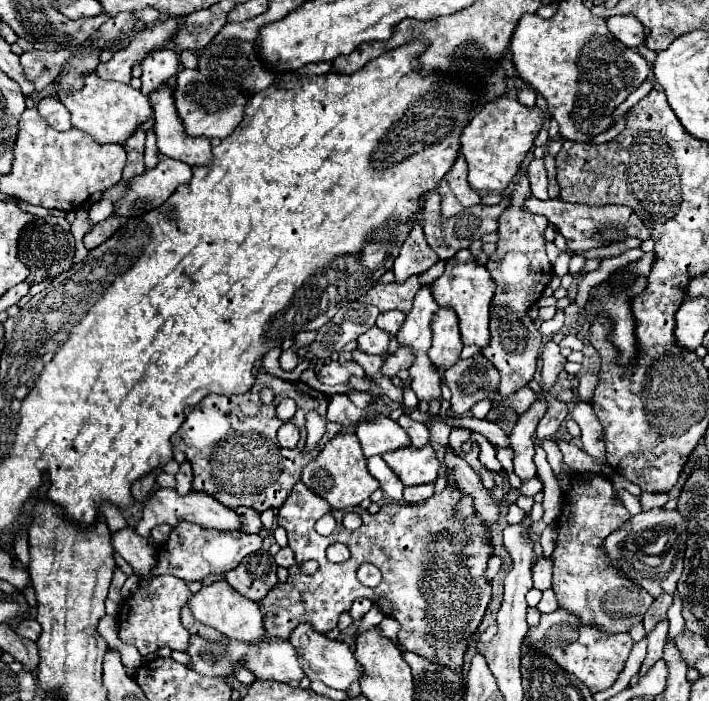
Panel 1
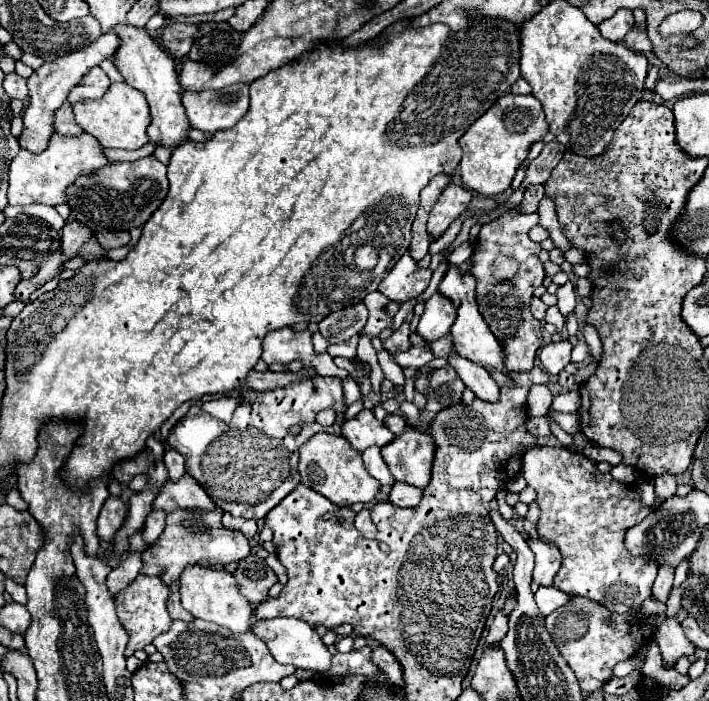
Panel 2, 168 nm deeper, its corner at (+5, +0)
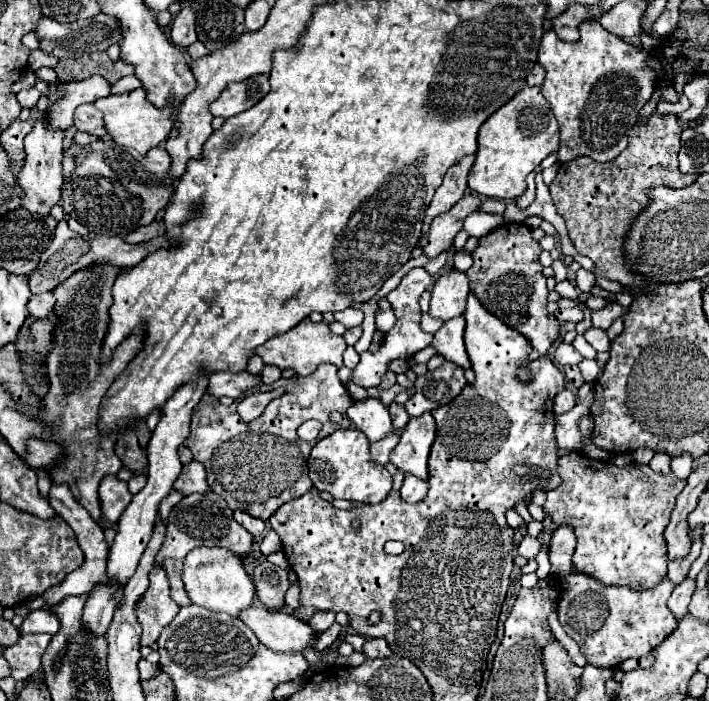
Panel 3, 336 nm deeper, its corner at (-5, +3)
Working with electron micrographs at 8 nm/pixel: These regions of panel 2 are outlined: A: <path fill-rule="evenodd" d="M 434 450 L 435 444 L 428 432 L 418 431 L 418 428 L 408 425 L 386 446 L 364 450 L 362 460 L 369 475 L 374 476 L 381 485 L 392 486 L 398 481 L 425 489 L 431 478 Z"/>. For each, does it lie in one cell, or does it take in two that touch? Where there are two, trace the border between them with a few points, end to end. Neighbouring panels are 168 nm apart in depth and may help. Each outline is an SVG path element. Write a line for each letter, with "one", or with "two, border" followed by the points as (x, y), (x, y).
A: two, border (381, 447), (379, 450), (380, 456), (386, 463), (395, 481)

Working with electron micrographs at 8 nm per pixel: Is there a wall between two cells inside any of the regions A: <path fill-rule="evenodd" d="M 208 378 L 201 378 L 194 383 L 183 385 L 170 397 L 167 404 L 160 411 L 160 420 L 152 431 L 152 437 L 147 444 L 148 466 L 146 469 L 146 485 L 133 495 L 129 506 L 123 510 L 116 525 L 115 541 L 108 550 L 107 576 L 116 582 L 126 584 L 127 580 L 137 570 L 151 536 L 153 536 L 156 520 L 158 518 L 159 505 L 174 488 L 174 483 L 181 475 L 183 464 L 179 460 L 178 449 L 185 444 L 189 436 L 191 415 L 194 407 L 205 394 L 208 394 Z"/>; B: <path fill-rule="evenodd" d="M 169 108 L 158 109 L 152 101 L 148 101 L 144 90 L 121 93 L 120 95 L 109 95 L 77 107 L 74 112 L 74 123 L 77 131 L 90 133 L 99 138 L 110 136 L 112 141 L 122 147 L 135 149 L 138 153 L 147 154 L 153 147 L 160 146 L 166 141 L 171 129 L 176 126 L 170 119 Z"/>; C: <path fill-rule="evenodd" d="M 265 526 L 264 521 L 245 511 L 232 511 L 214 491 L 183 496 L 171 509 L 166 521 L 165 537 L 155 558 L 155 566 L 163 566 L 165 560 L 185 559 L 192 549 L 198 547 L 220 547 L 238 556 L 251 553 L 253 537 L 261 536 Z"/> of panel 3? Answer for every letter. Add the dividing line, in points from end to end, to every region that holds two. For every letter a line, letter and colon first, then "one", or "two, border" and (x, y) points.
A: one
B: two, border (91, 104), (102, 115), (102, 121), (108, 135)
C: two, border (234, 511), (232, 513), (234, 520), (253, 536)

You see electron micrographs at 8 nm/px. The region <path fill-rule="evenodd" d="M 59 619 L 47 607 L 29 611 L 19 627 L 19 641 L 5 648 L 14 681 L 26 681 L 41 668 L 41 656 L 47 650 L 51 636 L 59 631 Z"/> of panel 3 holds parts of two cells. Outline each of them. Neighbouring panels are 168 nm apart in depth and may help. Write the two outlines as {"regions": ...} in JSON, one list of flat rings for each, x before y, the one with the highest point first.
{"regions":[[[47,607,39,610,29,611,29,615,23,618,23,623,18,631,20,635,28,635,30,633,40,634,46,633,55,635,59,631,59,619,52,615]],[[46,633,20,635,15,645,5,648,4,656,11,666,14,681,26,681,41,668,41,656,49,646,51,636]]]}

